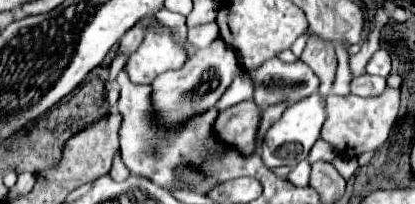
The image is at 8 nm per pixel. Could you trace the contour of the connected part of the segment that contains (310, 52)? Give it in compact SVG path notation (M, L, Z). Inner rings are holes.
M312 39L312 41L308 41L300 59L304 63L308 63L310 69L320 77L318 93L322 97L326 97L332 89L332 81L334 81L334 73L336 73L334 47L330 43L326 43L324 39Z

